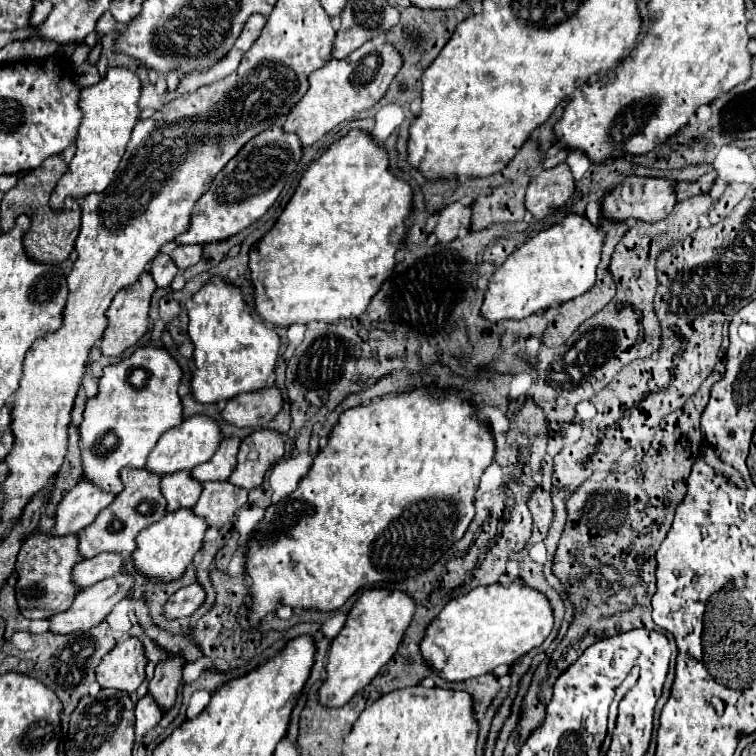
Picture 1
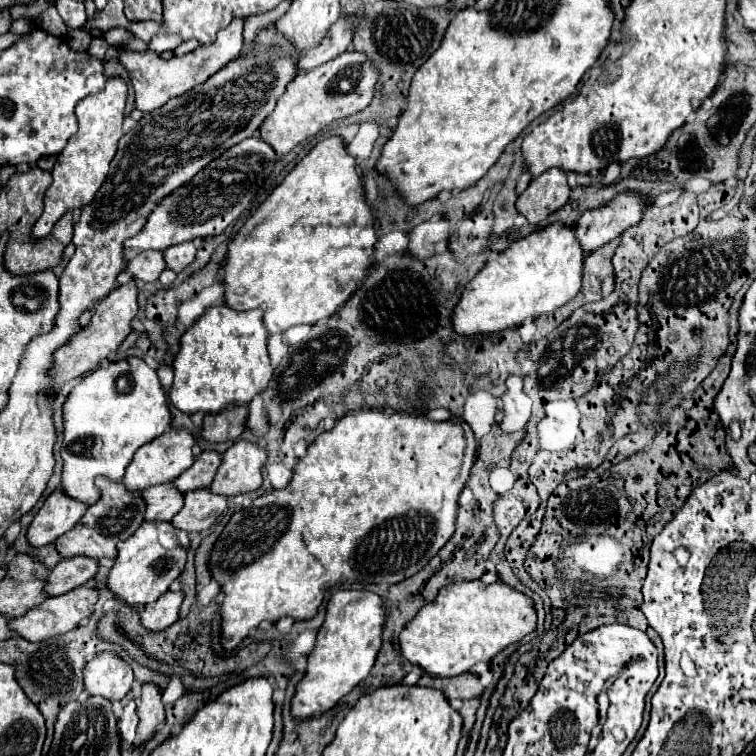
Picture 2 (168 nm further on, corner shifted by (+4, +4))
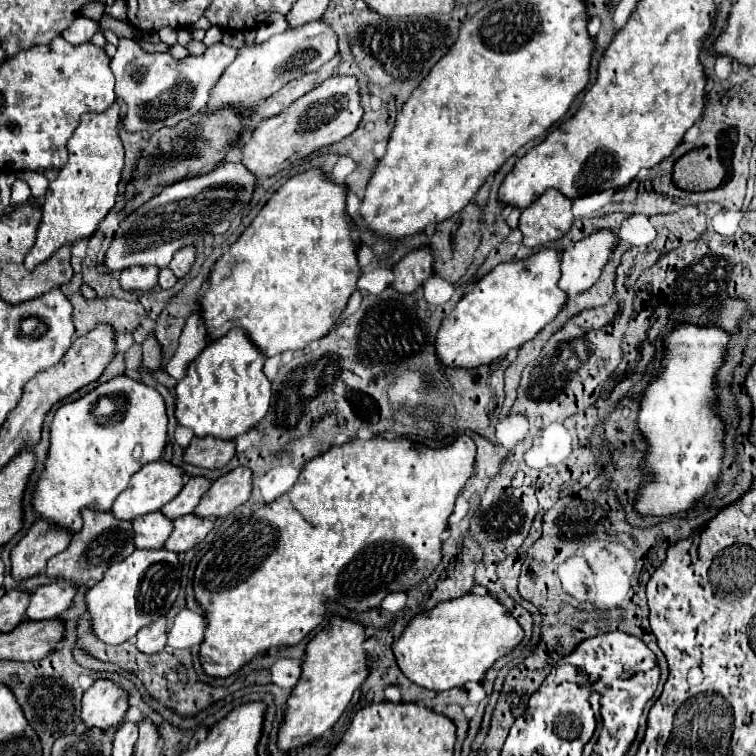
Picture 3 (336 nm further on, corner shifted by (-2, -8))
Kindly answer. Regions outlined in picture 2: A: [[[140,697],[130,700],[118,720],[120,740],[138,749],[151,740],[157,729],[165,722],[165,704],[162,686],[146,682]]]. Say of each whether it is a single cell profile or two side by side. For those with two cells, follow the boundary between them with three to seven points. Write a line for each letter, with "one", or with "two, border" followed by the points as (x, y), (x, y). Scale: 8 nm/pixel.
A: two, border (135, 700), (138, 725), (132, 745)

